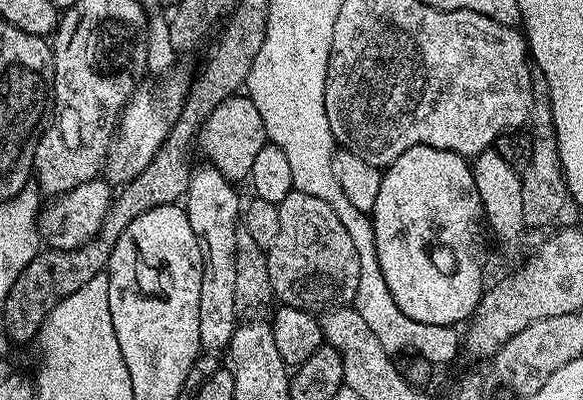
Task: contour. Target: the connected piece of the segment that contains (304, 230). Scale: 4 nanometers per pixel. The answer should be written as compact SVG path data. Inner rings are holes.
M295 190L277 205L280 233L266 251L273 298L279 299L279 304L311 313L353 304L360 285L360 257L348 229L332 213L332 205L312 197L312 193Z

